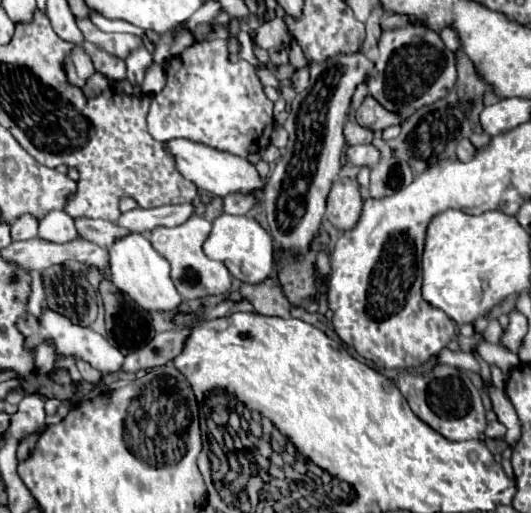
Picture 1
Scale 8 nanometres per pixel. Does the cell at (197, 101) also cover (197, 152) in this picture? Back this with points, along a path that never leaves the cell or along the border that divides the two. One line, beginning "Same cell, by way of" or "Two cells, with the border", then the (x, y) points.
Two cells, with the border (170, 139), (190, 139), (192, 142), (204, 143), (209, 147), (214, 147), (216, 150), (225, 151)

